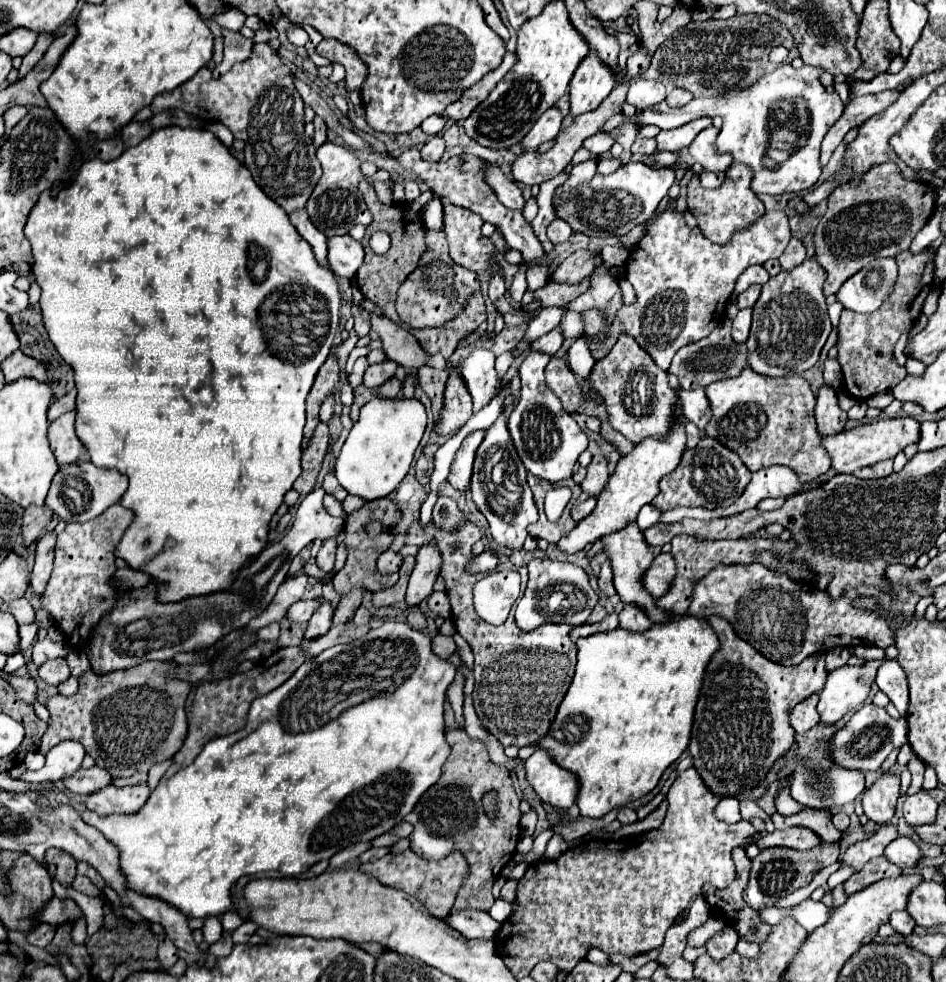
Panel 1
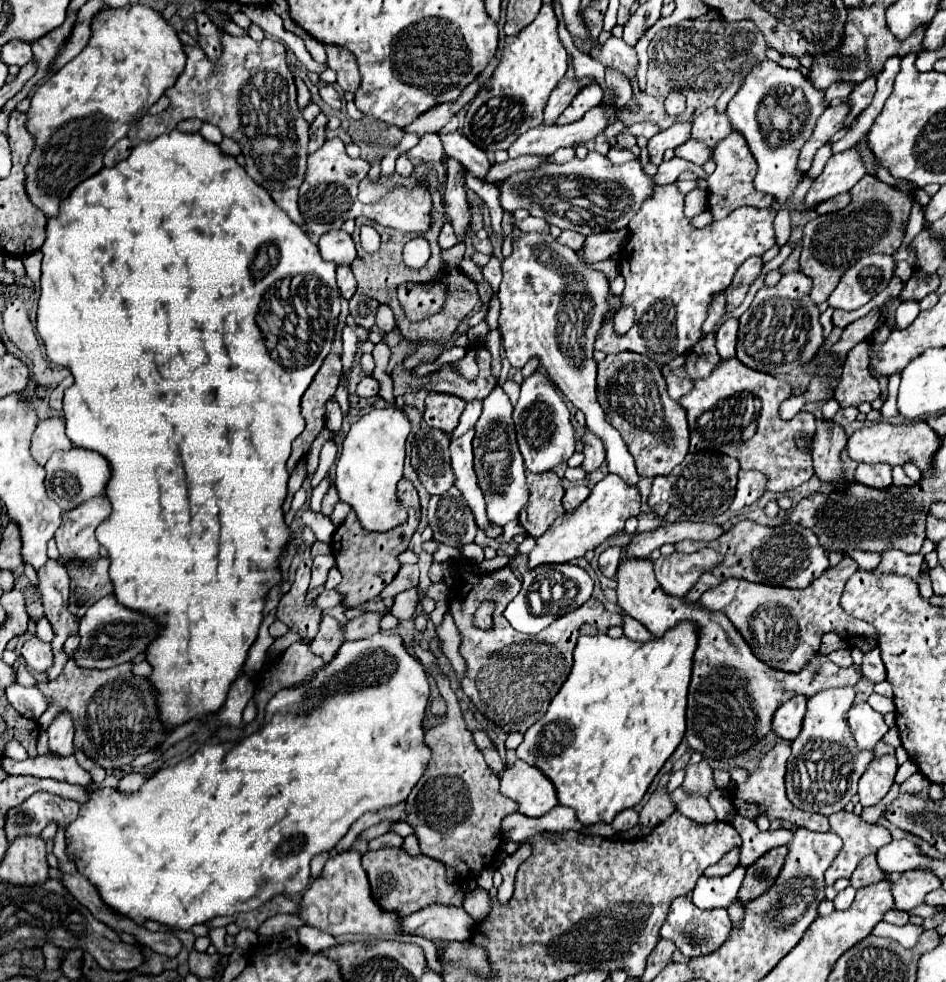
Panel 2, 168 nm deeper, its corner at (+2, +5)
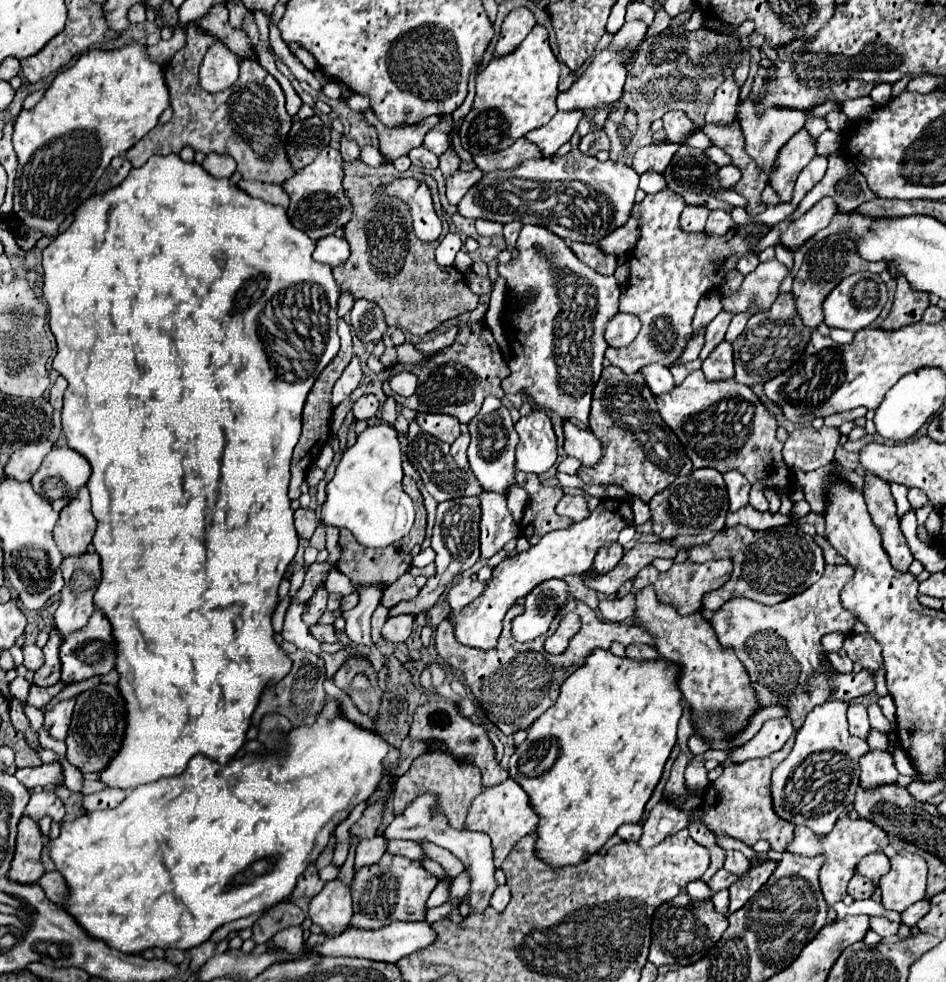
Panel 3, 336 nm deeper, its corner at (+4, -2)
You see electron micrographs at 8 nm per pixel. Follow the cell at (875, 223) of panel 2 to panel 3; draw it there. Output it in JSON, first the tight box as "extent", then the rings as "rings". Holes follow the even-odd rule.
{"extent":[793,232,887,328],"rings":[[[837,232],[837,236],[827,236],[825,240],[819,240],[813,244],[813,248],[809,248],[799,272],[795,274],[793,280],[793,294],[797,298],[797,312],[803,318],[803,324],[809,328],[815,328],[821,320],[823,320],[823,310],[821,304],[825,300],[825,296],[841,282],[841,278],[847,278],[855,272],[863,272],[863,270],[871,270],[881,274],[883,270],[887,270],[885,262],[867,262],[861,260],[861,256],[857,256],[857,242],[851,240],[851,236],[845,236],[845,232]]]}

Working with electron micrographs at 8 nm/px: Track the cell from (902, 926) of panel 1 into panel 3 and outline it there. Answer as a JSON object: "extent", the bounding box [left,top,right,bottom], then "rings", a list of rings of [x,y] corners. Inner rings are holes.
{"extent":[871,918,899,936],"rings":[[[871,918],[871,930],[875,930],[879,936],[895,936],[899,930],[899,922],[889,922],[887,918]]]}

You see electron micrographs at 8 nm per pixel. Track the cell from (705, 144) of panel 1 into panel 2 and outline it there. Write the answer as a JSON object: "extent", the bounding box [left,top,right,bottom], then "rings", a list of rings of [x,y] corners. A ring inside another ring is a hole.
{"extent":[691,105,731,147],"rings":[[[715,105],[705,109],[695,121],[691,129],[691,137],[707,143],[709,147],[715,147],[715,141],[721,141],[731,133],[731,123],[725,111],[717,111]]]}

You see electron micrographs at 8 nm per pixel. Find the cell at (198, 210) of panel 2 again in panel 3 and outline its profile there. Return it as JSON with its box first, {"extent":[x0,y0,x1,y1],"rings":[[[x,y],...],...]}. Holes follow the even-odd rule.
{"extent":[43,154,339,788],"rings":[[[169,154],[169,156],[151,156],[147,160],[145,166],[141,168],[133,168],[129,172],[129,176],[115,188],[109,188],[107,192],[103,194],[93,194],[89,200],[85,200],[85,204],[81,204],[81,208],[77,208],[75,212],[75,218],[71,222],[71,226],[61,232],[57,238],[53,238],[53,242],[43,250],[43,300],[49,304],[49,328],[57,340],[57,356],[53,360],[53,370],[57,370],[61,376],[67,378],[69,386],[65,390],[65,402],[63,402],[63,414],[61,414],[61,420],[63,420],[63,432],[67,436],[67,442],[69,442],[69,448],[73,448],[75,452],[83,454],[93,472],[91,472],[91,478],[87,482],[87,488],[91,492],[91,502],[93,502],[93,514],[97,516],[99,524],[97,524],[97,530],[95,530],[95,536],[93,536],[93,546],[97,550],[97,554],[101,556],[101,568],[103,568],[103,578],[101,578],[101,584],[99,584],[99,590],[95,592],[95,606],[109,618],[111,626],[113,626],[113,636],[117,640],[117,664],[115,664],[115,670],[119,672],[121,680],[119,680],[119,690],[125,698],[125,708],[127,708],[127,728],[125,728],[125,738],[123,738],[123,746],[121,746],[121,752],[109,762],[109,766],[101,772],[101,780],[111,786],[111,788],[135,788],[135,786],[141,786],[141,784],[147,784],[147,782],[155,782],[159,778],[165,778],[165,776],[177,776],[185,770],[187,762],[191,760],[193,754],[201,752],[205,756],[209,756],[211,760],[217,760],[219,764],[227,764],[235,752],[243,746],[245,742],[245,732],[249,728],[249,722],[251,722],[251,714],[259,702],[259,696],[265,688],[267,682],[271,680],[281,680],[289,670],[291,670],[291,660],[281,652],[279,644],[275,644],[273,640],[273,626],[271,626],[271,612],[273,612],[273,606],[277,604],[277,588],[285,576],[285,570],[287,566],[291,564],[295,552],[297,552],[297,532],[295,532],[295,526],[293,526],[293,510],[289,508],[289,496],[287,496],[287,486],[289,486],[289,462],[291,462],[291,454],[293,454],[293,448],[299,440],[299,434],[301,434],[301,412],[303,412],[303,404],[305,404],[305,398],[313,386],[313,382],[317,380],[317,376],[323,372],[323,368],[335,358],[337,350],[339,350],[339,336],[337,336],[337,298],[339,298],[339,288],[333,280],[333,274],[331,274],[331,266],[327,264],[319,264],[311,258],[315,250],[315,242],[305,236],[305,232],[297,230],[289,220],[287,220],[287,212],[281,208],[281,206],[271,206],[271,204],[265,204],[257,198],[251,198],[245,190],[237,188],[235,184],[229,182],[229,178],[213,178],[201,164],[195,164],[195,162],[183,162],[177,154]],[[259,276],[265,278],[265,282],[257,280]],[[301,282],[309,282],[309,284],[317,284],[321,286],[323,290],[323,316],[321,316],[321,338],[311,338],[309,336],[309,346],[319,346],[319,358],[313,354],[313,360],[307,356],[303,356],[303,380],[295,382],[295,384],[289,384],[285,380],[279,380],[273,370],[269,368],[269,362],[267,362],[267,356],[265,356],[265,350],[263,350],[263,344],[257,336],[257,318],[259,318],[259,312],[265,308],[267,300],[271,300],[277,292],[281,290],[287,290],[295,284],[301,284]],[[313,362],[313,364],[311,364]]]}

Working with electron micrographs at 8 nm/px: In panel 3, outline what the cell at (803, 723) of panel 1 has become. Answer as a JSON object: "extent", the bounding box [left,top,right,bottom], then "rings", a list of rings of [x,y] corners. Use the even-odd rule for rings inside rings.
{"extent":[729,718,793,764],"rings":[[[777,718],[777,720],[767,720],[763,728],[741,748],[737,748],[729,758],[731,762],[739,764],[749,758],[763,758],[769,756],[785,746],[785,742],[793,736],[793,724],[789,724],[789,718]]]}

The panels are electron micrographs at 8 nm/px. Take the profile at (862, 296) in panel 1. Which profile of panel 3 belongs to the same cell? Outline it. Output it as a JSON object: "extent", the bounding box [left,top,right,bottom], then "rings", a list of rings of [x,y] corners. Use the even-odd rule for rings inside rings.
{"extent":[823,272,887,332],"rings":[[[857,272],[843,282],[839,282],[833,292],[825,298],[823,302],[823,312],[825,312],[825,324],[857,332],[865,326],[869,326],[883,310],[887,302],[887,288],[885,282],[881,280],[879,274],[873,272]]]}

